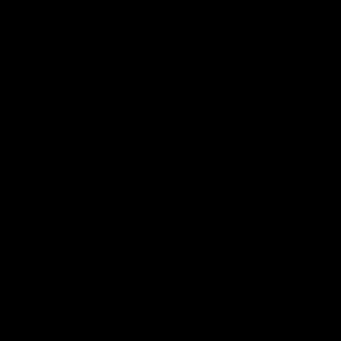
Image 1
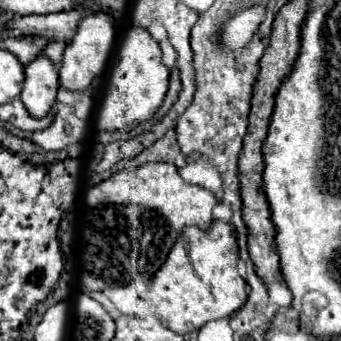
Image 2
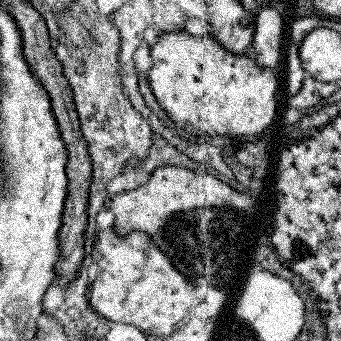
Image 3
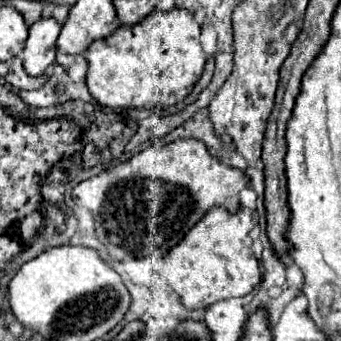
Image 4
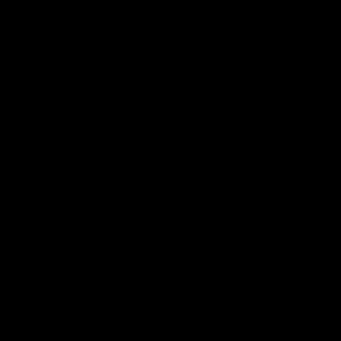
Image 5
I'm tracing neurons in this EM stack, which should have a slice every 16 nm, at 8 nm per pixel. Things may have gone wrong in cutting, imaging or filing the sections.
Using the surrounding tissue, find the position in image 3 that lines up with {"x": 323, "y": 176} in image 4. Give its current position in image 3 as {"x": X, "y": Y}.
{"x": 26, "y": 196}

